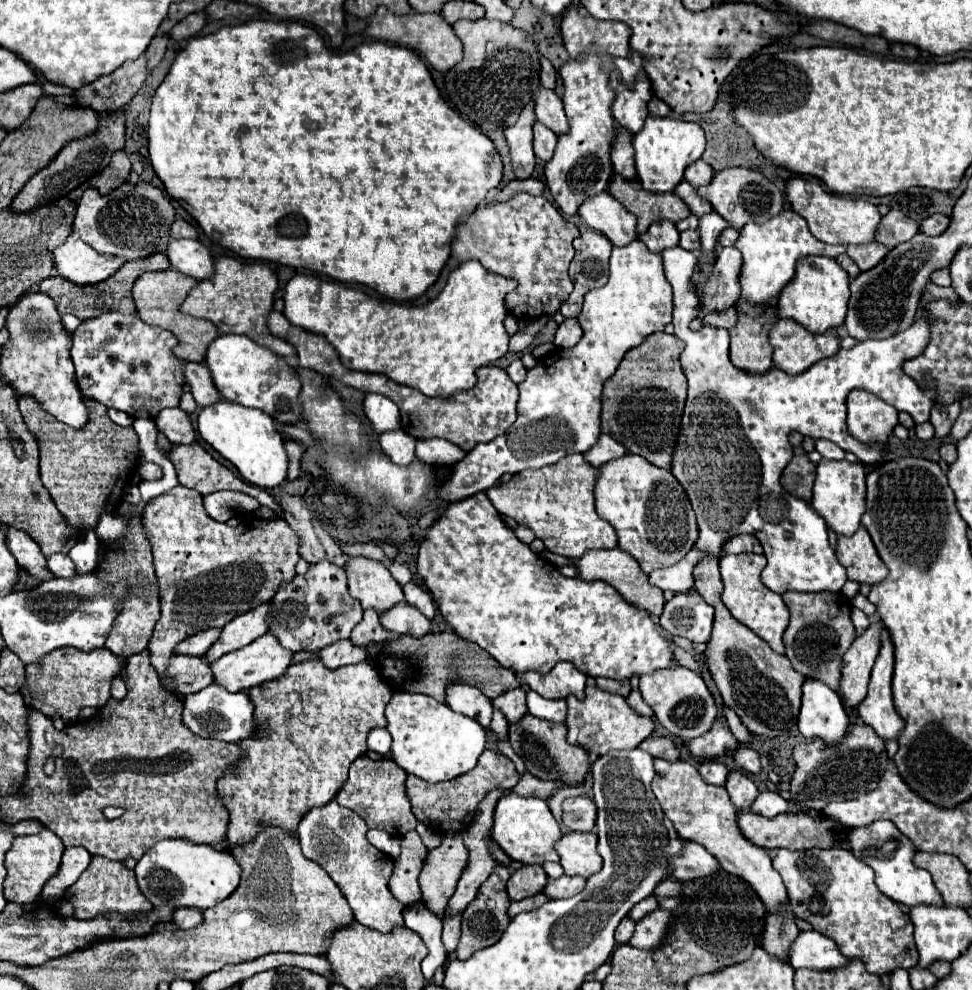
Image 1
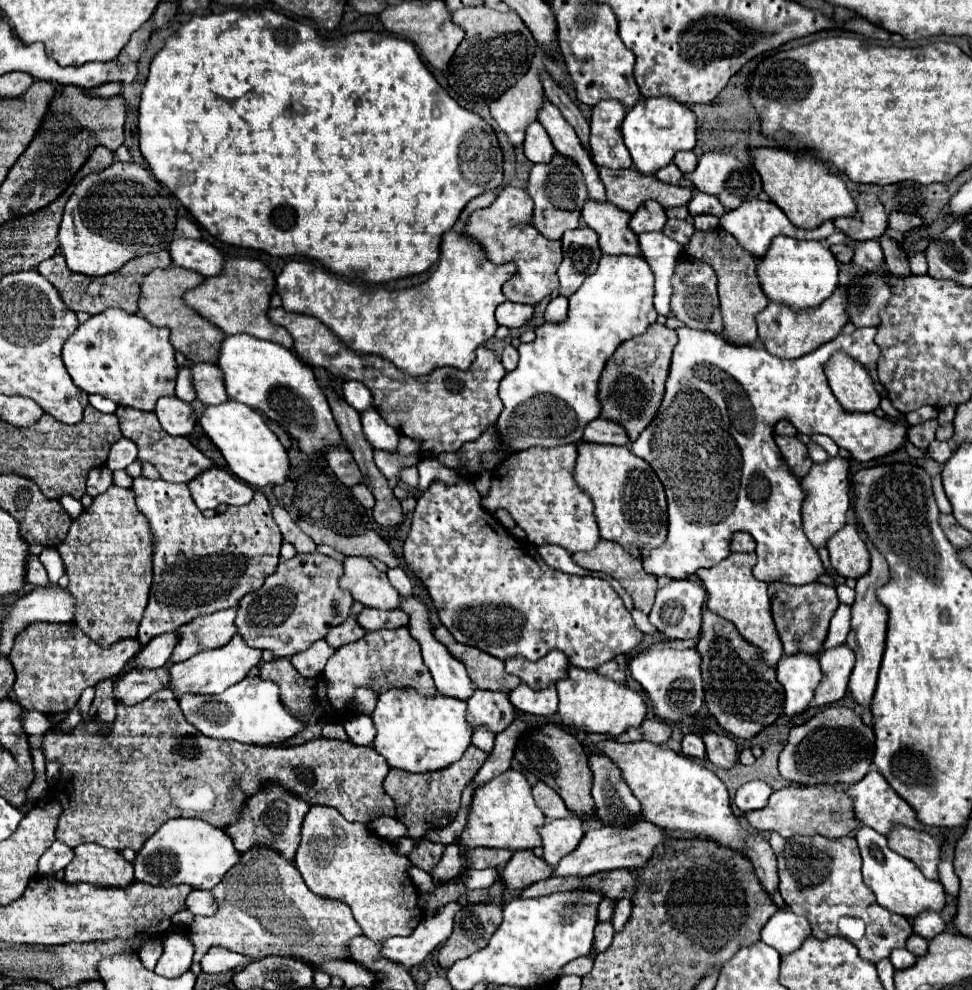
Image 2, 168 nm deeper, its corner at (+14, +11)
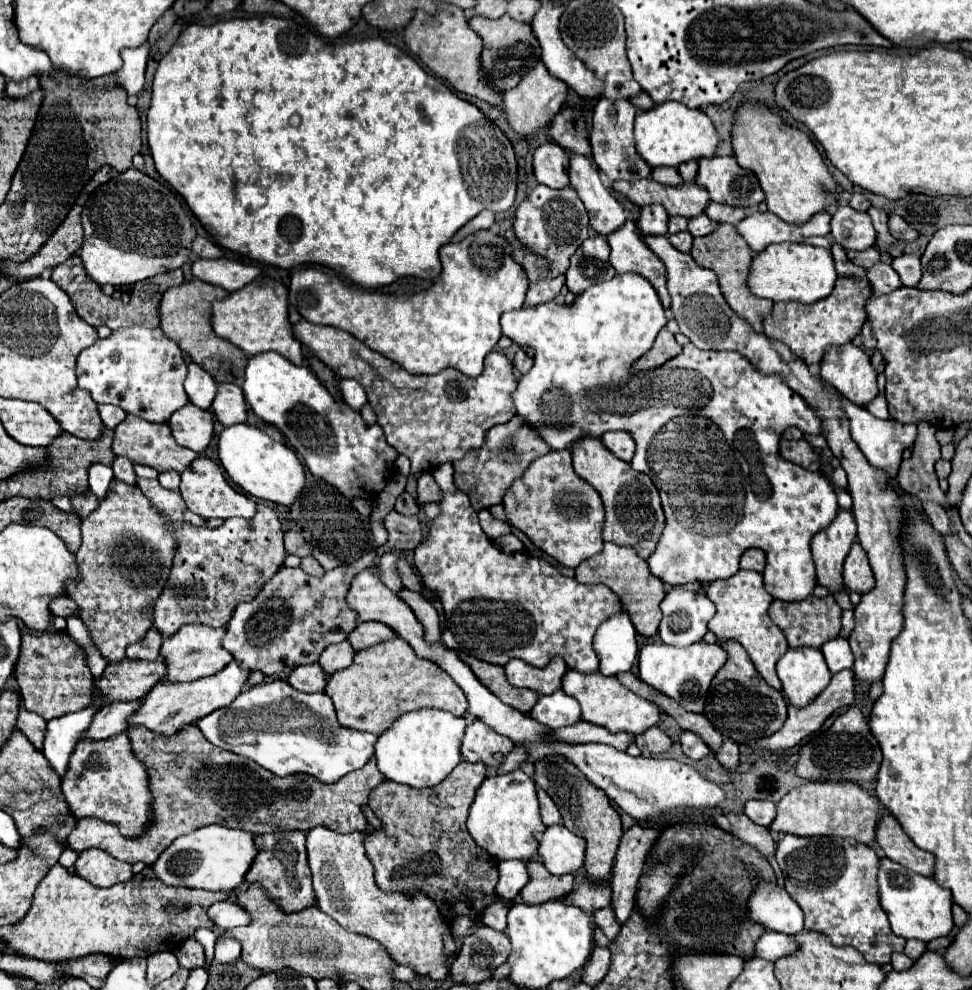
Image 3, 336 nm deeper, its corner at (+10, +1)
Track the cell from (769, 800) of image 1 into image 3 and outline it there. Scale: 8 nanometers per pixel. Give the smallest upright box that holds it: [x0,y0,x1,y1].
[744,799,776,827]

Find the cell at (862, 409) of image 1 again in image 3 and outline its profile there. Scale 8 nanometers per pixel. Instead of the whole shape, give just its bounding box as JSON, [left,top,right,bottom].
[820,343,878,405]

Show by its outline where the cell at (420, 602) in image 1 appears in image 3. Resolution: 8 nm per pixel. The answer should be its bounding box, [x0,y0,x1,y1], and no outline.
[378,552,402,593]

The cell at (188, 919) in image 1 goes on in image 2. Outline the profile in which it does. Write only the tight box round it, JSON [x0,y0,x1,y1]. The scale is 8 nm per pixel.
[186,891,216,915]

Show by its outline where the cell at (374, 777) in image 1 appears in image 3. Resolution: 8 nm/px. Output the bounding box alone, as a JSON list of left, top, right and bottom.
[68,725,384,865]

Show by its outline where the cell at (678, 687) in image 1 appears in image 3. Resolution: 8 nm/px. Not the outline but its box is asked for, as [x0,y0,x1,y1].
[638,641,726,713]

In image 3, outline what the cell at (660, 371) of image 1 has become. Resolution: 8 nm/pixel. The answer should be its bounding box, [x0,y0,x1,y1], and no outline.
[632,327,682,373]

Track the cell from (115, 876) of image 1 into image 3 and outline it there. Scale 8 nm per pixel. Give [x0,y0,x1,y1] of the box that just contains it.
[76,849,134,887]

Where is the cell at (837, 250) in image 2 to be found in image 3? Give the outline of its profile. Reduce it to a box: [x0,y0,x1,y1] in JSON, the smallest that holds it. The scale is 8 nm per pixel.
[848,247,882,271]

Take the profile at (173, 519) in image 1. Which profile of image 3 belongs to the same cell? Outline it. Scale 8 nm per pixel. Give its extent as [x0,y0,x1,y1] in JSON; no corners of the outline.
[136,477,286,637]

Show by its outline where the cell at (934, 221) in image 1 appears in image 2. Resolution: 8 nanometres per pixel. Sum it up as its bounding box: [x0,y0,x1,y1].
[890,211,924,233]

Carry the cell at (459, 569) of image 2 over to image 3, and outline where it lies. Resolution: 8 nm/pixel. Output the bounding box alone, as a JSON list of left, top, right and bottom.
[414,463,622,673]

